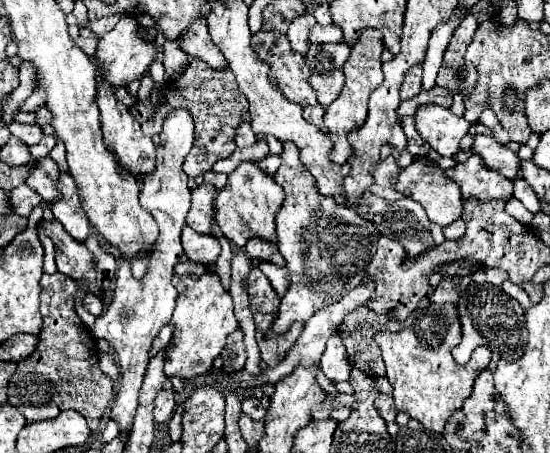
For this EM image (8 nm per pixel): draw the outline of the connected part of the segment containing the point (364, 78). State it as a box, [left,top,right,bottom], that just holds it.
[325,29,383,163]

